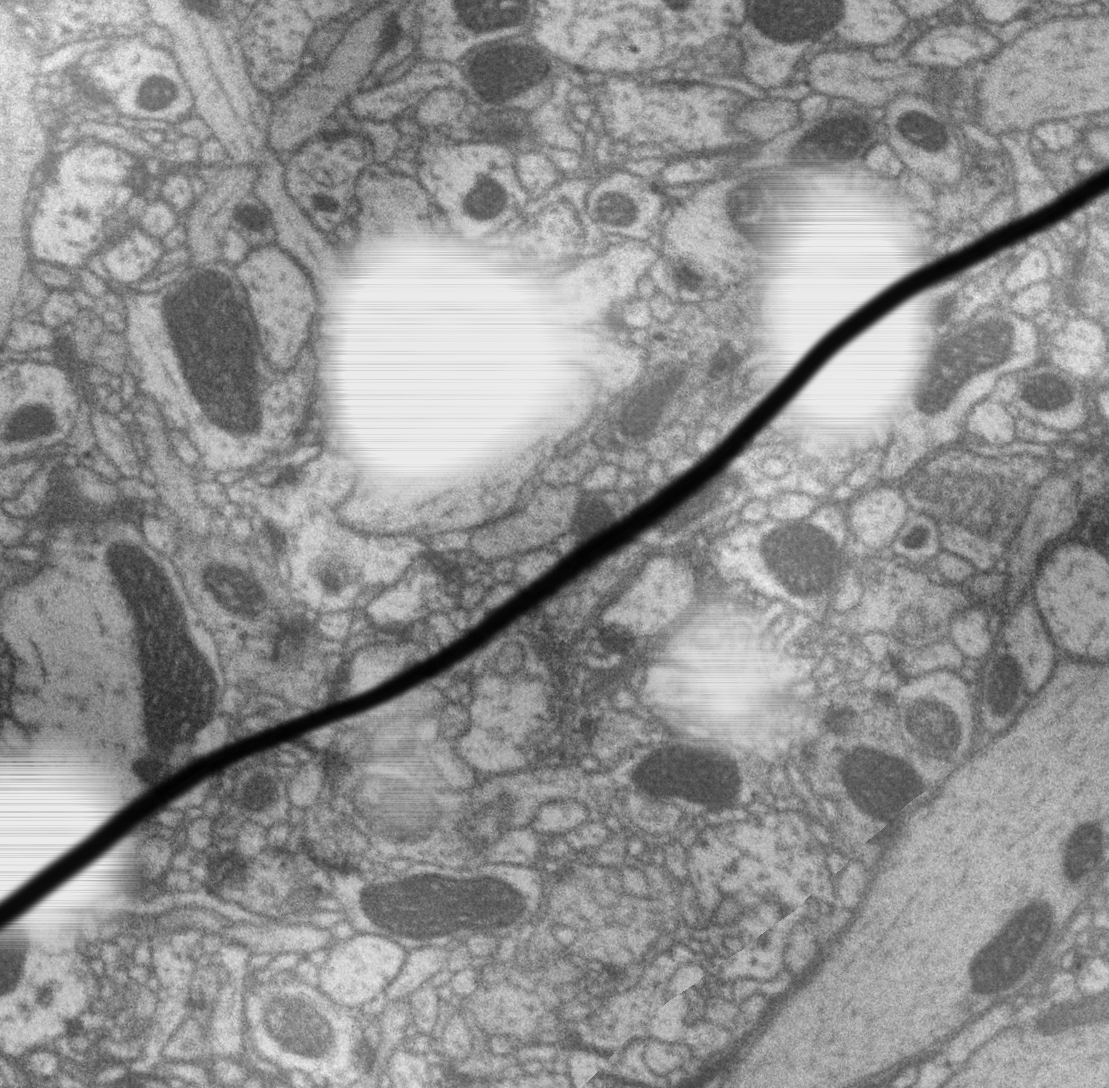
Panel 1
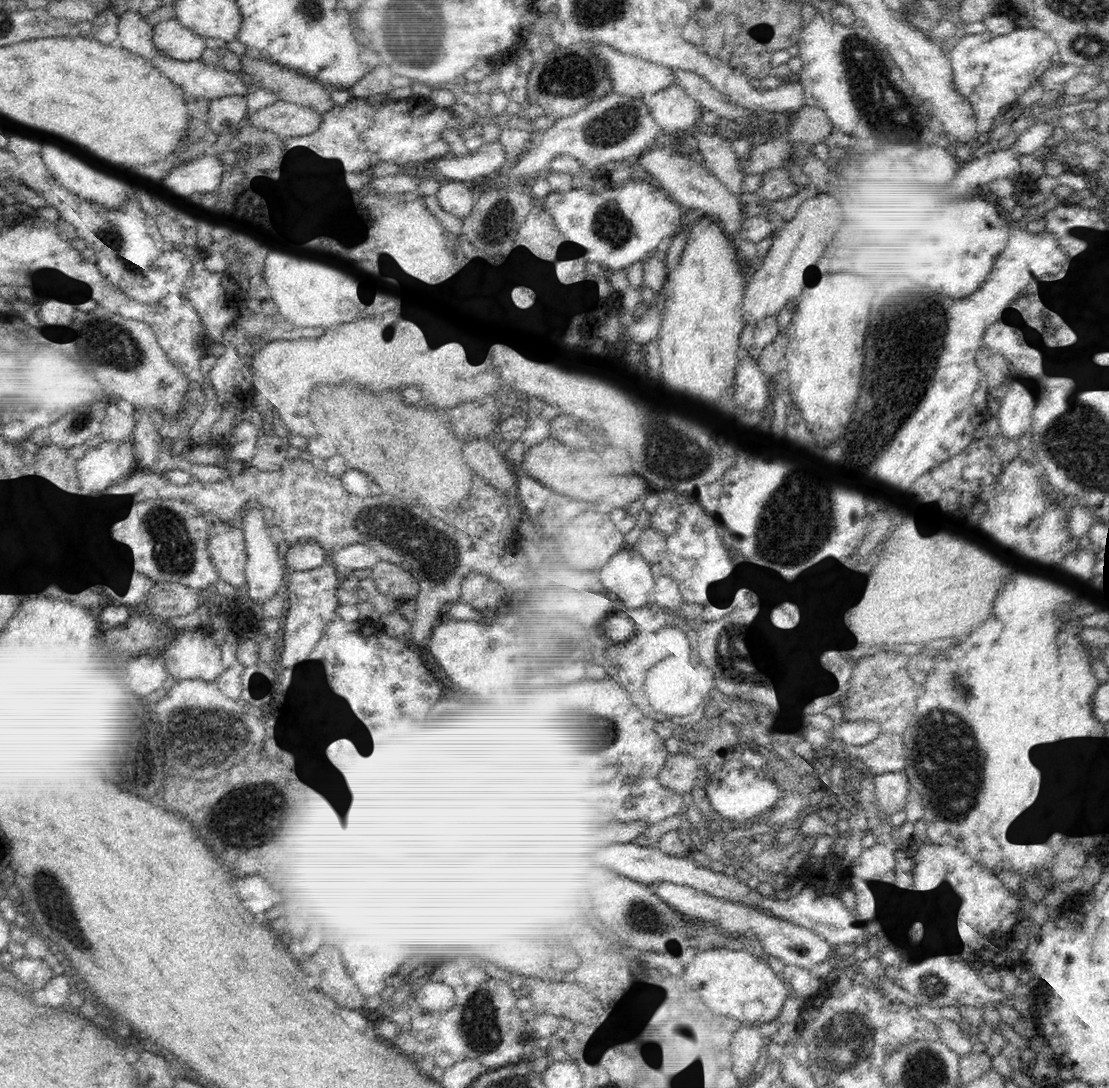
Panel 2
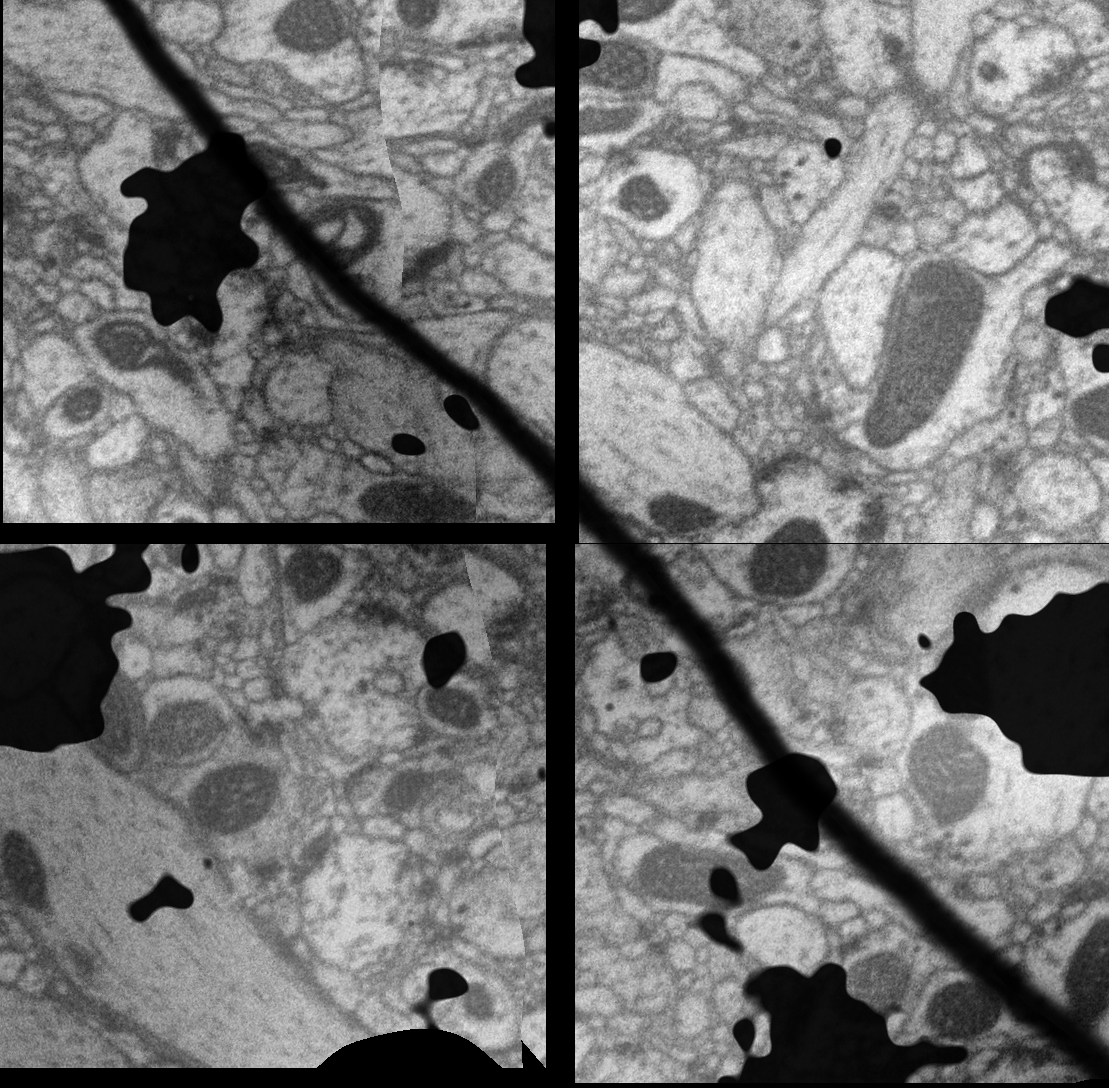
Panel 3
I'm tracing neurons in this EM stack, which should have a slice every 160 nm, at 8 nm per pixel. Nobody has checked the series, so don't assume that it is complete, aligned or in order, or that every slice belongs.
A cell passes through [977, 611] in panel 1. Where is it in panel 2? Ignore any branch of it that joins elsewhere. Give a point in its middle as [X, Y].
[145, 675]

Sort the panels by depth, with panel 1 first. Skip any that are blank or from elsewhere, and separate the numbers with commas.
1, 3, 2

